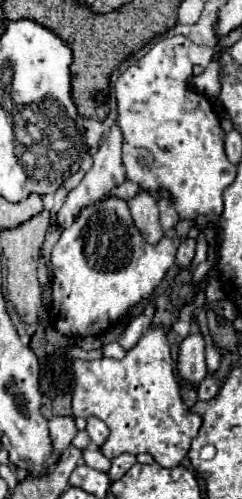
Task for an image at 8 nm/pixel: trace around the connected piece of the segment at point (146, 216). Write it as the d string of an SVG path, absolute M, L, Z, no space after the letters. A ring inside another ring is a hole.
M146 193L136 195L130 201L130 213L134 219L134 225L140 229L140 235L148 241L148 243L156 243L164 237L160 221L158 221L158 207L156 207L156 199L152 199Z

